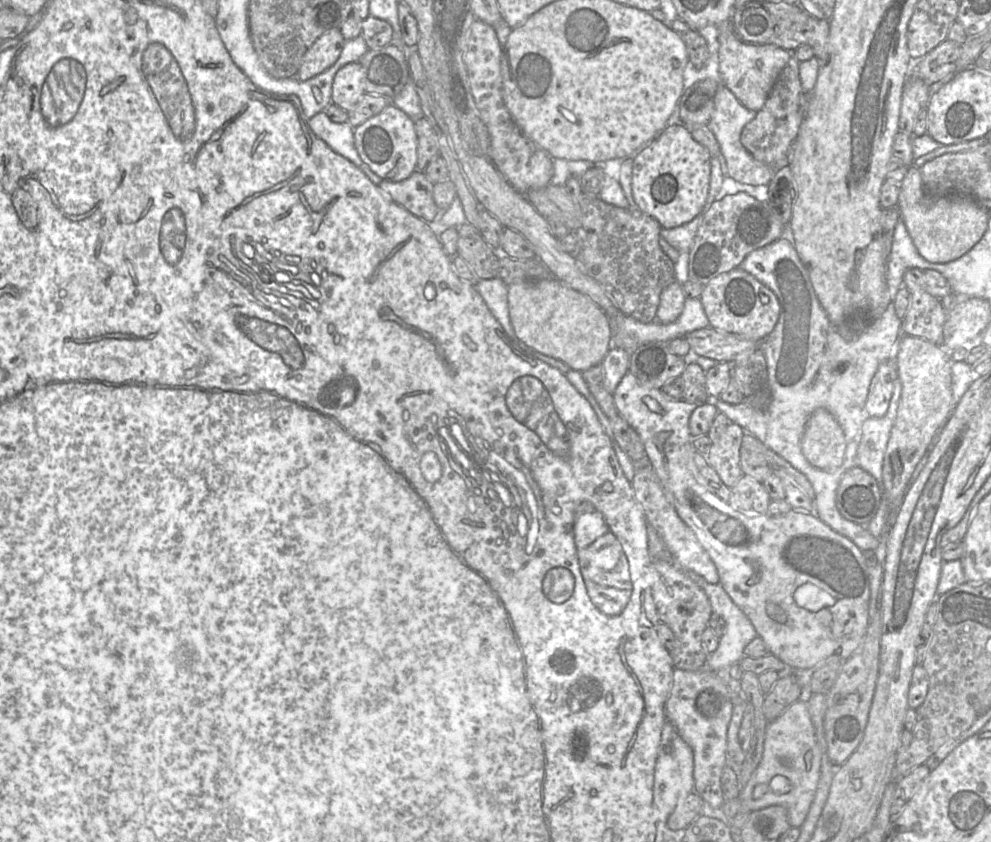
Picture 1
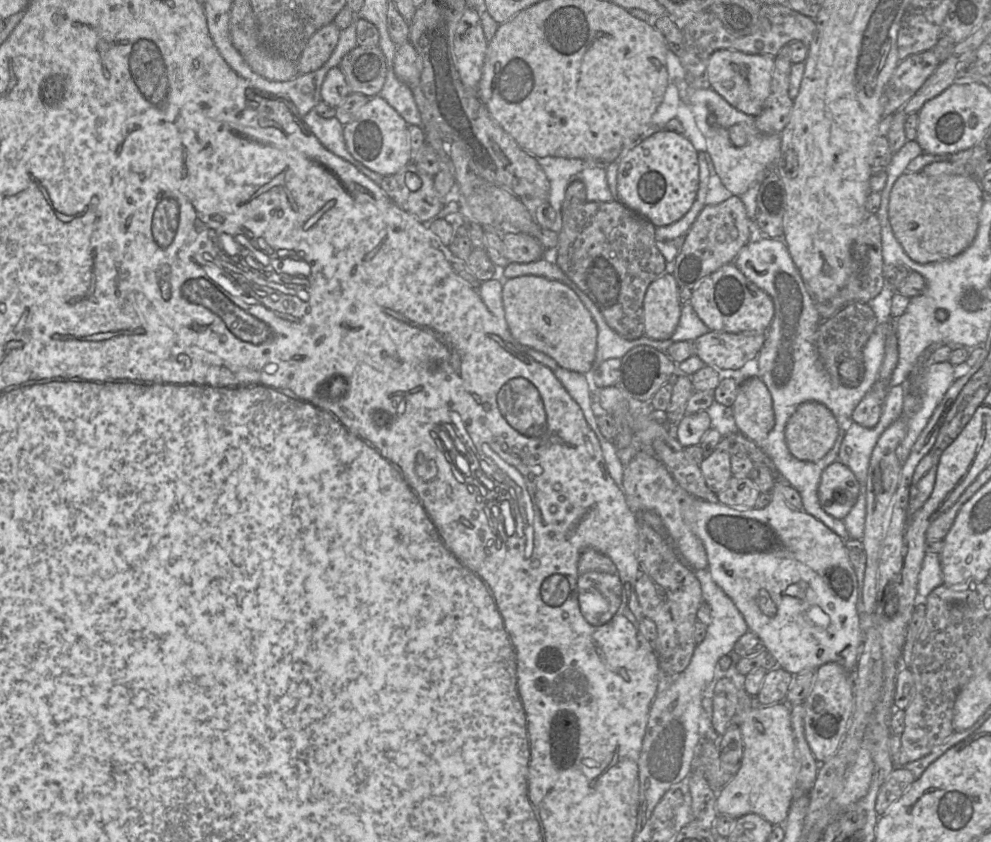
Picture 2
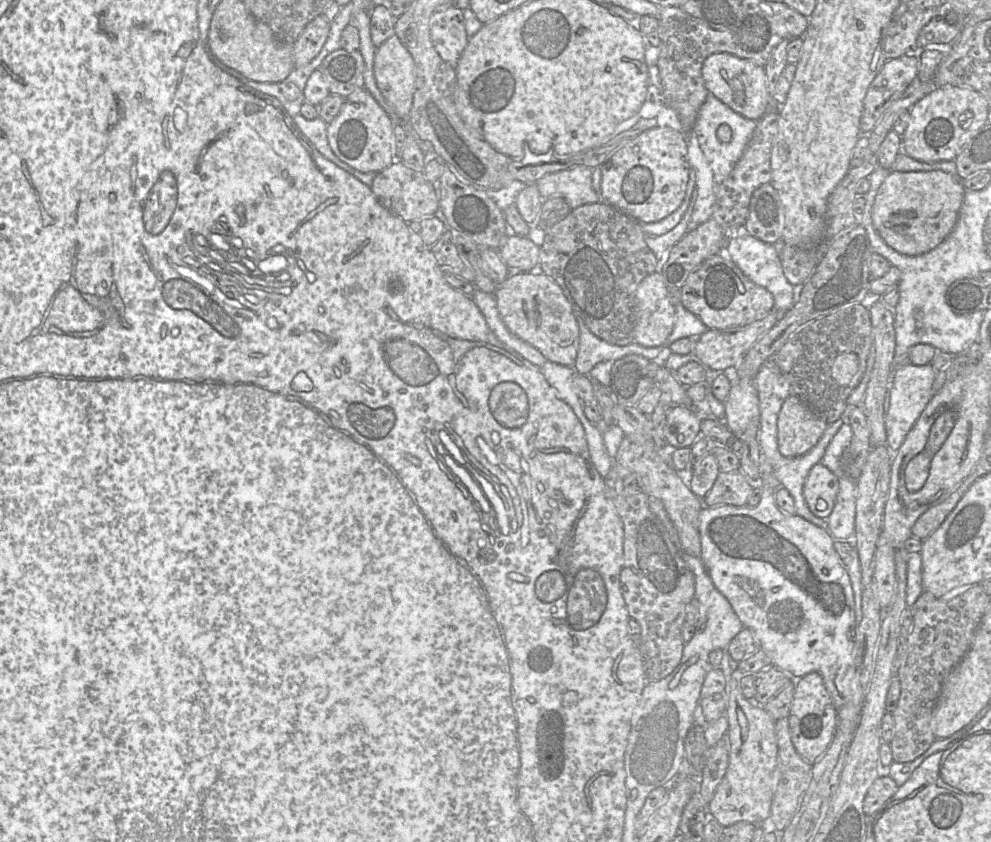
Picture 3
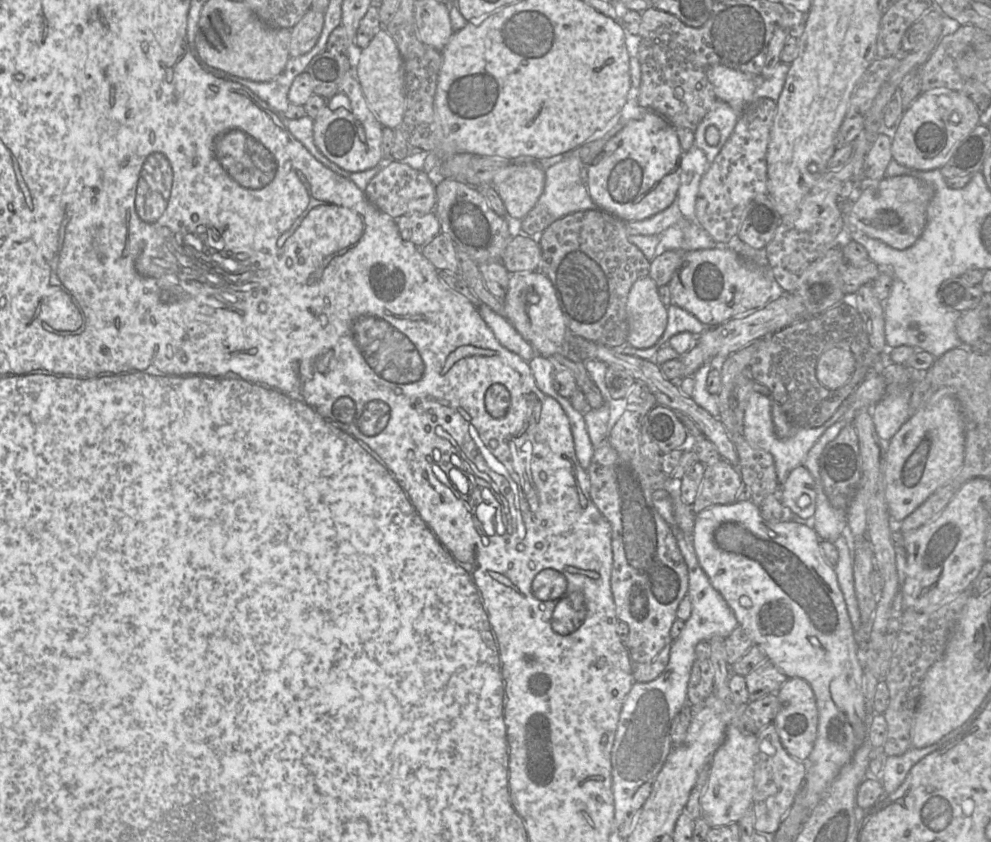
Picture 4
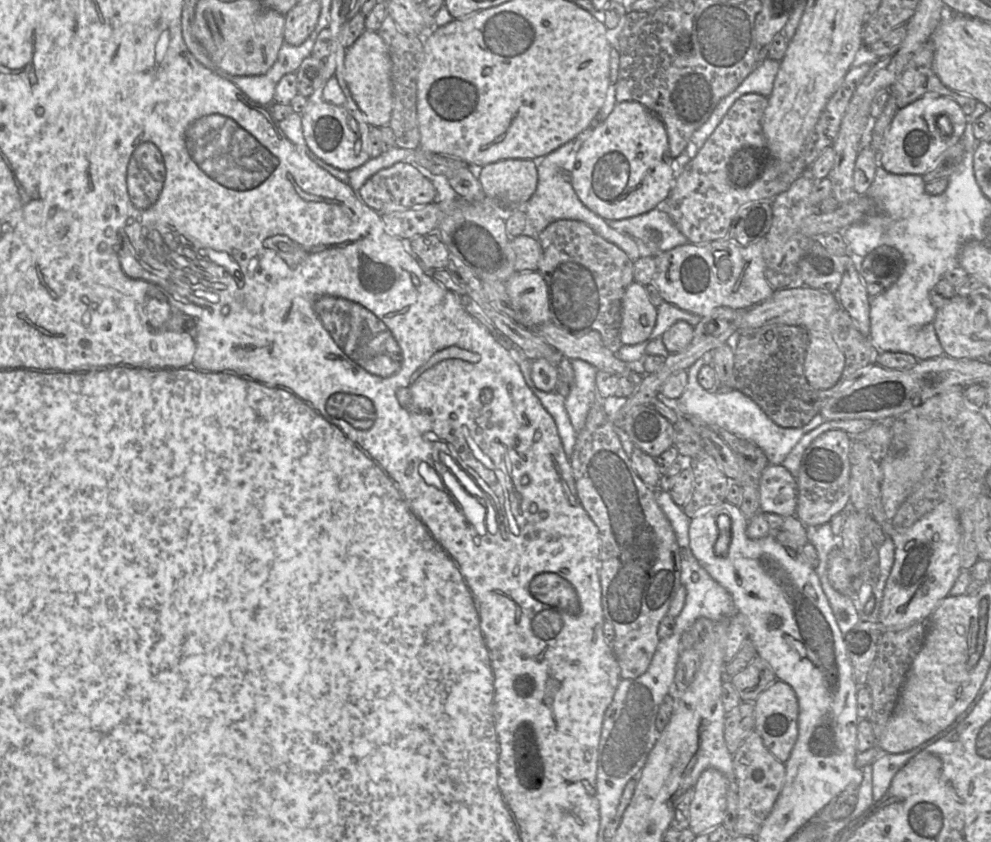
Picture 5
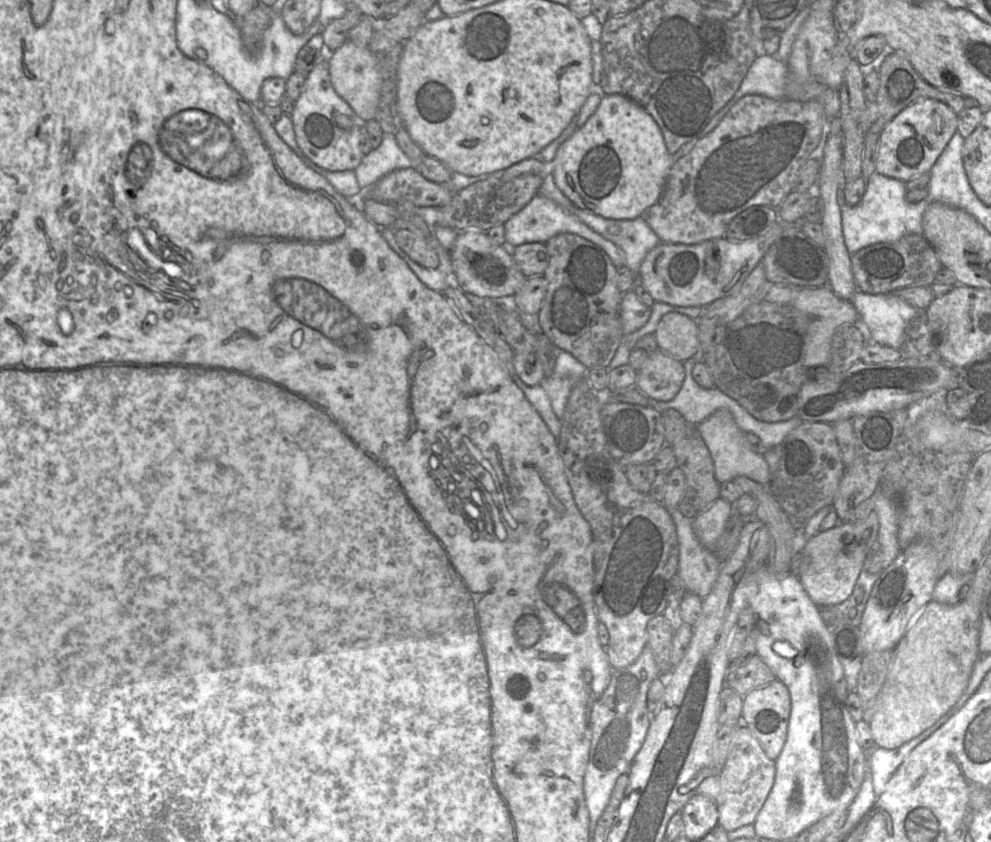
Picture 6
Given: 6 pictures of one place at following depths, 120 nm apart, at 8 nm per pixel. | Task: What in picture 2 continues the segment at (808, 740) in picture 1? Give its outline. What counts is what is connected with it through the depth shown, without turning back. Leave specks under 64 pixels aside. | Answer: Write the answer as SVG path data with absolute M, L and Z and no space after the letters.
M781 702L769 706L755 704L738 712L731 724L737 724L740 728L743 754L735 776L717 792L718 815L740 818L753 813L772 825L783 825L794 801L792 791L799 772L790 706Z

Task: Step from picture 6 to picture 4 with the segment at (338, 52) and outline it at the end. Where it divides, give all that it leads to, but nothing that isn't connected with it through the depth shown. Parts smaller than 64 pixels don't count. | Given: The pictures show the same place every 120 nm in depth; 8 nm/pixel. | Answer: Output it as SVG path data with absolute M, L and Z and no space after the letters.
M381 29L375 35L369 45L361 50L355 71L357 79L365 96L367 105L375 115L376 119L381 123L383 127L392 129L398 128L403 121L406 111L404 62L396 45L396 42L386 30Z

